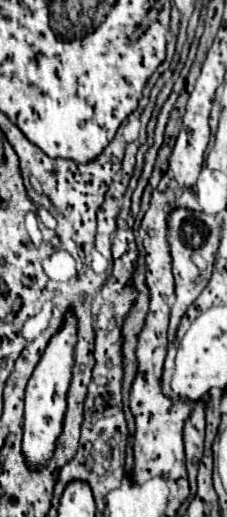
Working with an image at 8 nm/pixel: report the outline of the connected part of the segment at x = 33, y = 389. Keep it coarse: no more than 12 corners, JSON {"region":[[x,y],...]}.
{"region":[[68,310],[24,396],[22,454],[44,468],[62,434],[76,316]]}

